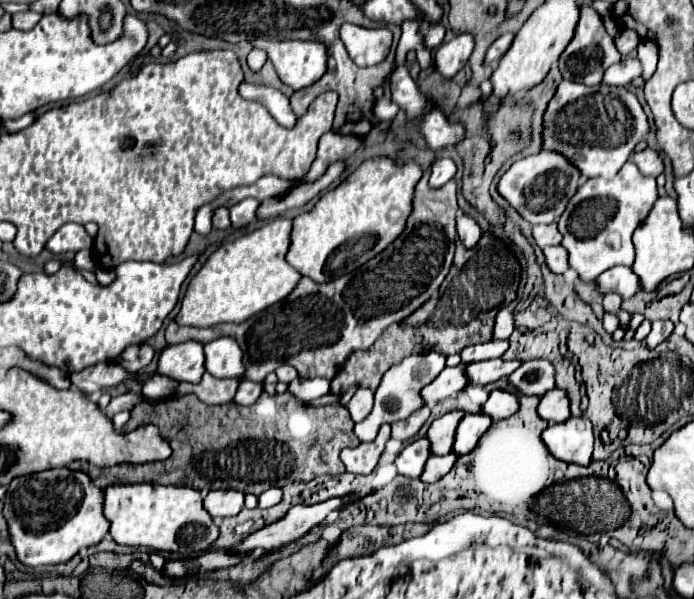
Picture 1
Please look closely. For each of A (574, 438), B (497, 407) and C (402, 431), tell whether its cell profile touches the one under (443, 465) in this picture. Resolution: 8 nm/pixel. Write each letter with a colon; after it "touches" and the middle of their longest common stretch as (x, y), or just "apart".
A: apart
B: apart
C: apart

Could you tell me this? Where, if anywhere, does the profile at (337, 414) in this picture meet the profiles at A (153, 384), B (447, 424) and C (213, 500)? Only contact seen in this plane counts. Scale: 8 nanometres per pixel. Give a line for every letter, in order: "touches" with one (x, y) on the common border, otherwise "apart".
A: touches (157, 399)
B: apart
C: touches (225, 489)

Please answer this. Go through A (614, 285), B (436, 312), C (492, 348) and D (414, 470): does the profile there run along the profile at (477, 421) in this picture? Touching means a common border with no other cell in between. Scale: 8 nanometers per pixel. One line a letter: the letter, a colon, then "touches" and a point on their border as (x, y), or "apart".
A: apart
B: apart
C: apart
D: apart

